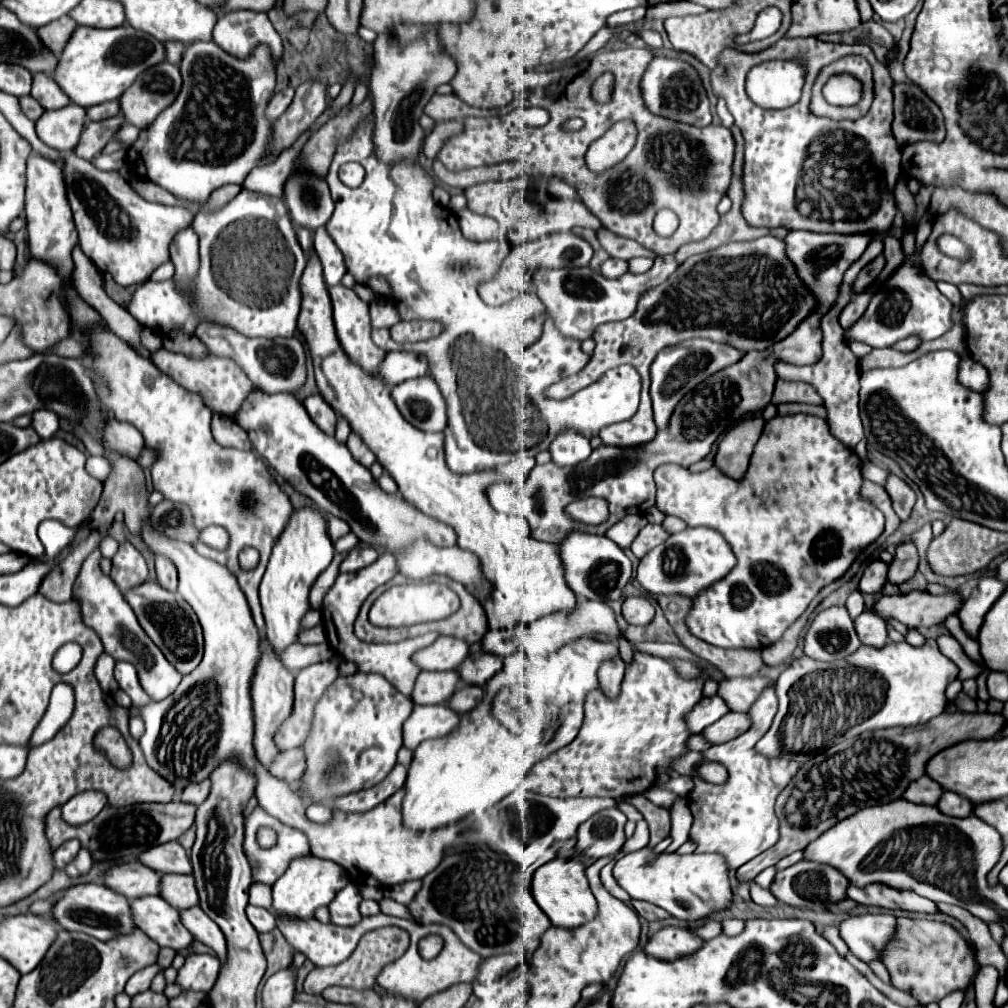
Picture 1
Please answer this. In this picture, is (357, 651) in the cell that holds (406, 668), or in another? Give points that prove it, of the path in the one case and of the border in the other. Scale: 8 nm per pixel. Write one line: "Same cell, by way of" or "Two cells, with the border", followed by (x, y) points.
Same cell, by way of (402, 667)

